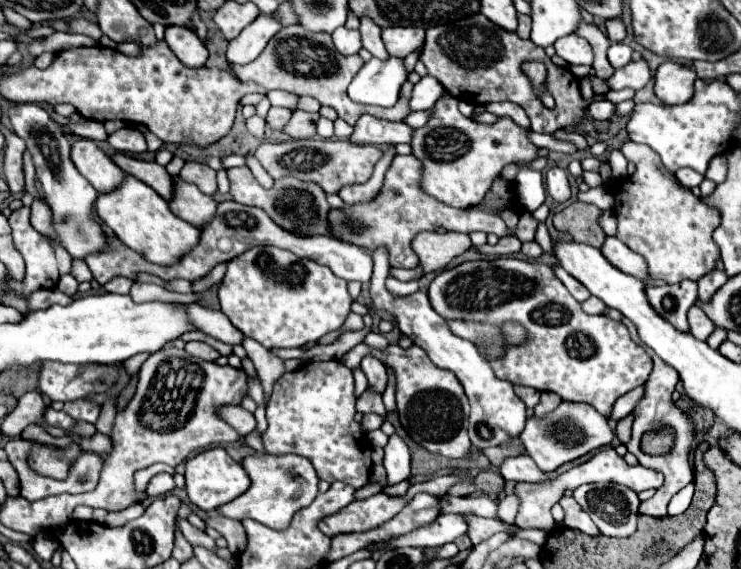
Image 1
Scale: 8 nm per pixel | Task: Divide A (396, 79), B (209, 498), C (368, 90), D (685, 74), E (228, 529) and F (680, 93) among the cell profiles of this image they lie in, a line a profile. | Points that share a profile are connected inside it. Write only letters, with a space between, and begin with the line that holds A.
A C
B
D F
E

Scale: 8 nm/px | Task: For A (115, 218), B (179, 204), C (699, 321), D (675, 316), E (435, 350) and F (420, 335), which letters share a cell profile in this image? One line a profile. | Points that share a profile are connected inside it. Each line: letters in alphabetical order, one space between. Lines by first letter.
A
B
C
D
E F

